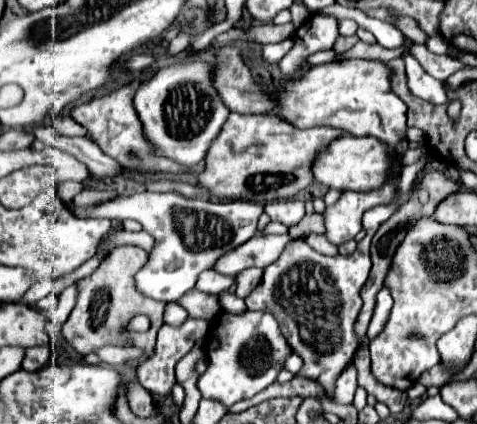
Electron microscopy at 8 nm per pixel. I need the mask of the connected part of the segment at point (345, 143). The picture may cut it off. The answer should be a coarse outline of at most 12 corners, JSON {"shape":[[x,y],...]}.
{"shape":[[342,135],[324,147],[314,181],[372,191],[390,177],[386,145]]}

